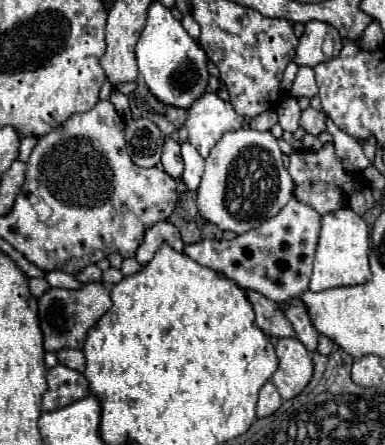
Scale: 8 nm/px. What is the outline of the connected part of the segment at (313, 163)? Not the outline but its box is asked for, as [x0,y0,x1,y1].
[288,144,362,214]

